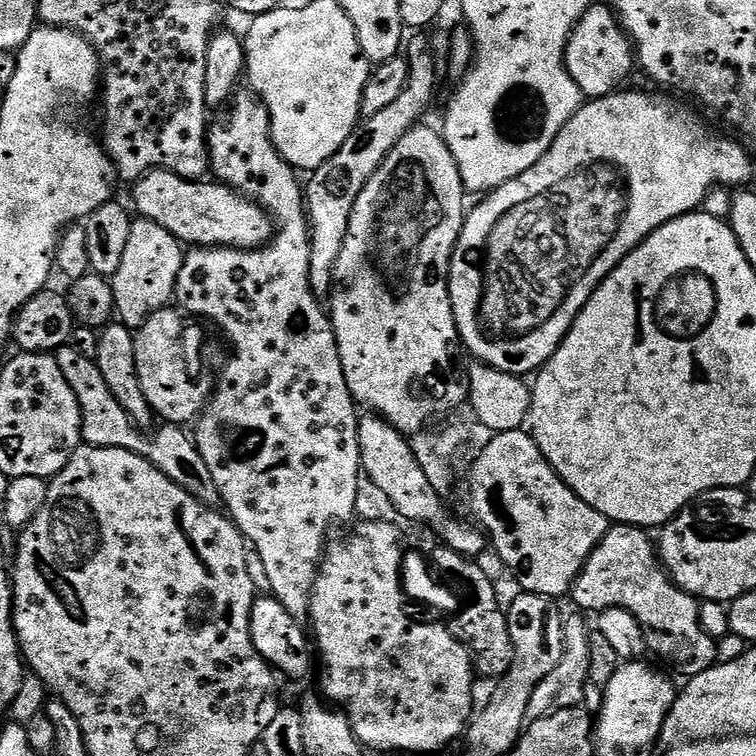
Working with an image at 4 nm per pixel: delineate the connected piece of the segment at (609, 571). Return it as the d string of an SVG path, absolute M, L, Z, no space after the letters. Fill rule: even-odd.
M613 523L608 529L608 533L602 538L602 542L590 554L590 558L584 563L584 568L580 571L575 584L572 586L570 600L573 600L580 608L585 608L588 612L599 614L607 608L625 608L627 612L632 612L637 620L644 625L649 633L656 632L656 648L660 651L660 656L668 664L673 664L684 678L691 678L702 674L706 669L717 663L716 646L717 641L713 640L700 621L700 604L696 597L689 592L683 592L681 588L673 582L668 574L668 569L664 567L657 545L654 543L645 529L635 524Z

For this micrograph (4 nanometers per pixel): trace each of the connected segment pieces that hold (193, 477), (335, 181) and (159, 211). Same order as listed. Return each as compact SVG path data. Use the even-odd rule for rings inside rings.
M71 343L56 349L54 355L59 368L62 369L62 374L66 374L66 382L70 382L70 386L78 398L80 434L85 445L93 448L121 448L130 450L139 456L145 456L155 468L162 470L162 474L166 474L166 478L170 478L178 486L182 486L182 490L189 492L195 500L201 500L209 506L221 503L220 492L214 486L214 478L210 474L202 454L196 449L195 439L189 433L187 436L184 433L187 431L183 427L165 423L160 426L164 428L158 429L159 427L157 427L151 434L145 434L128 417L126 410L122 410L122 406L118 406L118 398L114 398L114 394L110 394L110 386L106 386L106 378L102 378L95 360L86 358L86 355Z
M410 44L406 48L408 81L402 94L398 94L397 100L390 102L390 106L385 106L378 114L361 119L360 123L356 125L356 129L350 134L350 138L346 138L346 142L342 142L339 150L330 158L326 158L326 162L322 162L322 166L318 166L307 177L304 188L304 205L310 229L308 233L310 238L310 286L313 294L318 298L331 297L334 270L338 256L342 254L342 246L346 242L350 214L354 214L354 202L358 202L358 194L362 194L362 190L366 190L366 182L370 182L370 178L374 178L378 166L388 157L390 150L394 150L394 146L398 146L400 139L421 123L419 120L427 114L428 107L431 106L432 99L436 96L436 56L424 44Z
M156 168L131 185L132 200L141 217L170 230L184 246L196 248L243 248L251 250L268 243L274 235L274 220L255 199L226 184L187 180L164 168Z

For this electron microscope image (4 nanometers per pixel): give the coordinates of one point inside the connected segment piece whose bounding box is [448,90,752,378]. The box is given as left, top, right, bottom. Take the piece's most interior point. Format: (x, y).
(529, 257)

